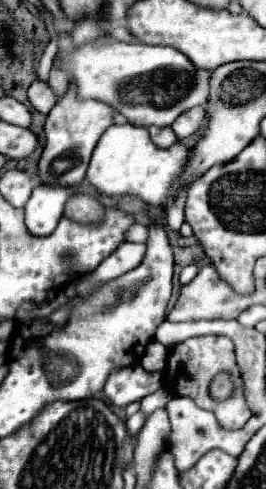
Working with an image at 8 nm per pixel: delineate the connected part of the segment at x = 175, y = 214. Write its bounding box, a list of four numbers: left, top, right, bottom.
[167,187,187,231]

